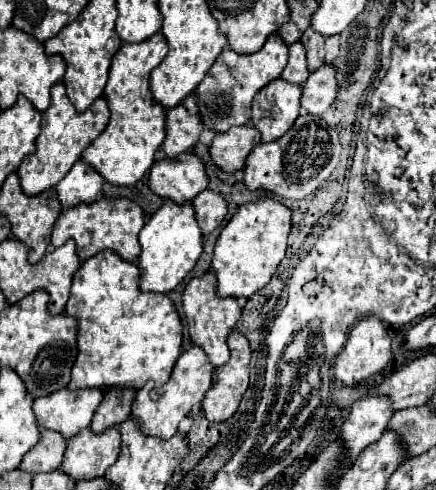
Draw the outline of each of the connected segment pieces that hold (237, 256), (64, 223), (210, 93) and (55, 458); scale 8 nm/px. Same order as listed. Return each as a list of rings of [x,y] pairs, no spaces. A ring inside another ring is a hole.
[[[260,197],[244,203],[222,229],[212,257],[212,267],[218,277],[218,295],[222,297],[252,297],[276,273],[284,259],[290,235],[292,211],[272,197]]]
[[[102,197],[90,205],[76,205],[74,209],[66,209],[66,213],[62,213],[54,225],[52,245],[60,247],[66,243],[66,239],[74,239],[78,245],[80,261],[86,261],[104,249],[120,253],[126,261],[136,261],[140,255],[138,233],[144,227],[144,219],[146,213],[138,203],[126,197]]]
[[[272,33],[266,45],[250,55],[236,53],[232,49],[224,49],[218,55],[218,61],[210,67],[204,81],[194,91],[200,103],[200,117],[204,127],[214,131],[228,131],[234,125],[244,125],[250,121],[250,103],[258,89],[278,79],[288,63],[288,45],[278,33]]]
[[[44,429],[40,435],[40,441],[22,459],[20,469],[30,473],[54,471],[60,467],[64,451],[66,451],[66,439],[62,437],[62,433]]]

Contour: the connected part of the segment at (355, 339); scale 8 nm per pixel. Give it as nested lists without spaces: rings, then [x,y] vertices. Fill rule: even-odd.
[[[366,317],[350,329],[350,337],[348,337],[344,349],[334,359],[334,375],[344,385],[352,387],[352,385],[368,379],[370,375],[380,373],[388,363],[390,363],[390,335],[388,335],[386,327],[382,325],[382,321],[378,321],[376,317]]]

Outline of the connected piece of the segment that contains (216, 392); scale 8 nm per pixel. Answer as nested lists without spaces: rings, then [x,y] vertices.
[[[232,331],[232,333],[228,335],[228,347],[230,347],[232,357],[230,357],[230,361],[228,361],[226,365],[222,365],[222,367],[218,367],[218,369],[214,371],[212,387],[210,387],[210,391],[206,393],[204,401],[202,401],[202,411],[204,411],[204,415],[206,415],[210,421],[216,421],[216,423],[218,423],[218,421],[226,421],[226,419],[230,419],[230,417],[234,415],[234,411],[236,411],[238,405],[240,405],[242,395],[244,395],[246,389],[248,389],[248,373],[250,373],[248,365],[250,365],[250,355],[252,355],[250,343],[248,343],[248,339],[246,339],[240,331]]]

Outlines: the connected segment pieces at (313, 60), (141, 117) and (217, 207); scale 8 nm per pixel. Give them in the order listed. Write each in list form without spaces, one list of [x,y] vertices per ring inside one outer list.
[[[308,27],[302,35],[302,45],[306,47],[306,59],[308,59],[308,69],[314,71],[318,65],[324,63],[324,37],[316,33],[312,27]]]
[[[162,33],[152,35],[140,43],[124,43],[112,59],[108,85],[104,97],[110,107],[110,123],[104,133],[98,135],[82,153],[82,159],[90,163],[106,181],[116,185],[132,185],[152,167],[154,153],[166,137],[166,109],[154,101],[150,91],[150,73],[158,67],[168,53],[168,41]]]
[[[212,189],[200,191],[200,193],[194,197],[192,207],[194,207],[194,211],[196,211],[196,219],[198,219],[200,227],[204,229],[204,231],[202,231],[204,235],[212,233],[212,231],[222,223],[222,219],[224,219],[226,213],[228,213],[228,205],[226,205],[224,195],[218,193],[218,191],[212,191]]]

